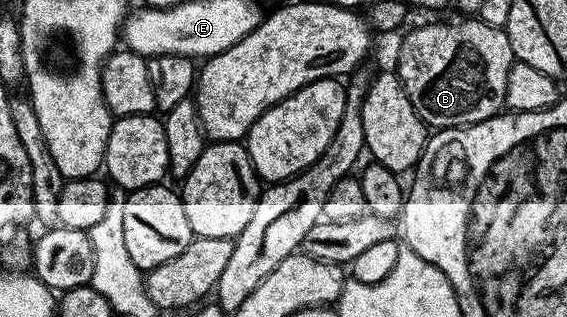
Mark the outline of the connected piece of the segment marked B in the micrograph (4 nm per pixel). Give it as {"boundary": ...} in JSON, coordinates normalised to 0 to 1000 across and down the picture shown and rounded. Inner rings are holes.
{"boundary":[[[843,63],[760,69],[711,120],[700,230],[739,372],[767,410],[832,397],[871,372],[894,319],[898,227],[912,186],[892,91]]]}

